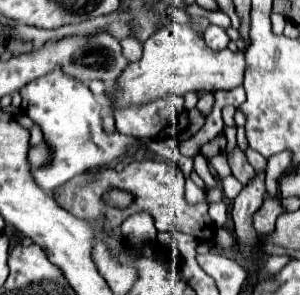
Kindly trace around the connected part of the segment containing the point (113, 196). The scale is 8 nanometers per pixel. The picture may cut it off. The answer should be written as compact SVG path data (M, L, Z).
M110 190L110 194L106 194L106 198L112 202L112 204L116 204L116 206L128 206L130 202L132 202L132 196L130 194L126 194L126 192L118 192L118 190Z

